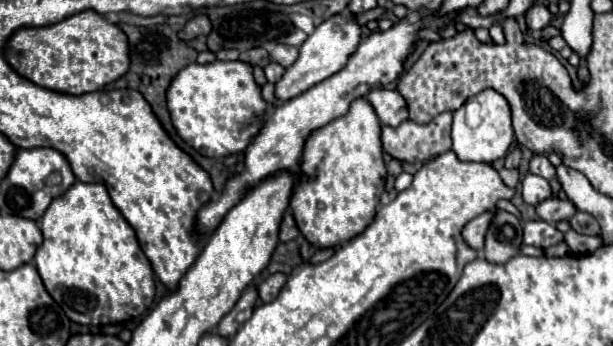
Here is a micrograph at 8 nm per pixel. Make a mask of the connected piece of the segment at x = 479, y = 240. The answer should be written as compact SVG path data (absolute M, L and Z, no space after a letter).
M486 211L486 213L474 217L470 223L464 225L462 237L468 243L468 247L472 247L476 251L480 251L484 247L484 233L486 233L486 229L490 225L490 219L492 219L492 213Z

